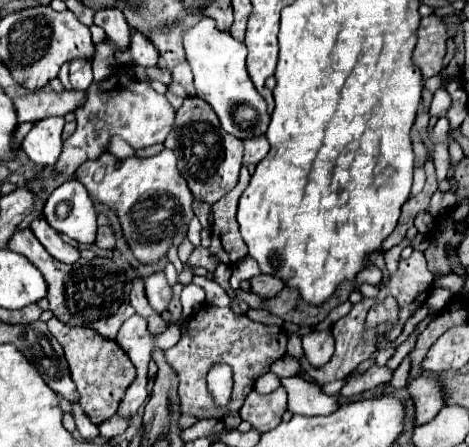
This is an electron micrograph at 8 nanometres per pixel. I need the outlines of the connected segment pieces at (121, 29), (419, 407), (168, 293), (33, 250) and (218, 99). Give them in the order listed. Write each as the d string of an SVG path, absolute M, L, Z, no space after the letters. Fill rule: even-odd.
M118 9L98 11L98 13L94 15L94 23L106 31L108 39L116 45L116 49L120 49L120 51L128 49L132 31L130 31L130 27L128 27L128 23L126 23L122 11L118 11Z
M420 375L408 383L408 391L416 403L416 421L418 425L428 423L446 407L446 397L442 395L442 383L438 375Z
M158 271L146 277L146 297L158 313L168 309L168 303L172 299L172 289L164 277L164 271Z
M30 229L16 231L8 243L8 249L24 255L36 269L40 269L48 283L50 311L62 323L92 327L100 335L106 335L106 339L116 339L120 325L136 313L128 301L130 281L124 269L114 259L94 257L90 261L80 259L76 265L58 263L56 259L50 259L50 255L46 255L44 247L38 243L38 239L34 239L34 233Z
M202 19L196 27L192 27L184 35L184 51L186 51L186 59L188 59L192 73L194 73L196 97L210 103L210 107L214 109L214 113L220 119L222 129L238 139L250 139L250 137L264 135L268 129L268 123L270 123L270 115L266 109L266 101L262 99L262 95L256 91L256 87L252 85L252 81L248 77L248 71L246 71L248 49L246 49L246 45L236 41L228 31L218 31L214 27L214 19ZM240 105L250 105L258 111L258 121L248 131L238 129L238 125L234 123L234 111Z

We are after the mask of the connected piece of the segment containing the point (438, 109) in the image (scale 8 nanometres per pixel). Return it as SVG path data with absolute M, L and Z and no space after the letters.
M440 87L436 93L434 93L434 101L432 101L432 109L430 109L430 117L444 117L448 113L448 109L452 107L452 99L448 95L448 91L444 87Z

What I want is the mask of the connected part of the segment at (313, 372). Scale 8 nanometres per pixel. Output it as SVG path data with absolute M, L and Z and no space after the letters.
M362 299L360 303L352 305L352 311L342 317L340 321L334 323L332 327L332 335L336 339L336 351L332 355L332 359L324 365L324 367L312 367L306 359L300 359L300 373L304 375L302 379L310 381L310 383L316 383L316 385L326 385L330 381L336 381L336 379L344 379L348 377L362 361L370 359L374 355L374 329L368 329L366 331L366 313L372 305L372 299Z

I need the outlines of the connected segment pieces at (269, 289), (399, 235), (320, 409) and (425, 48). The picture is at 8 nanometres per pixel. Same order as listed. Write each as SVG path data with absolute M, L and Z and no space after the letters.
M272 275L252 277L250 283L252 283L252 293L256 293L256 295L262 297L262 299L270 299L270 297L278 295L278 293L286 287L286 283L284 283L282 279L272 277Z
M428 159L426 161L426 185L424 189L410 197L404 207L402 207L402 215L400 215L400 221L398 221L398 227L392 231L392 237L396 237L396 245L406 237L406 231L408 227L414 225L414 217L420 213L420 211L426 211L428 209L428 203L430 203L430 197L434 195L434 191L438 189L438 179L436 179L436 169L434 169L434 163Z
M298 377L282 379L288 391L288 411L298 415L330 415L338 409L334 395L324 395L320 387L300 381Z
M424 17L418 29L418 45L414 49L414 63L422 69L424 79L430 79L442 71L442 61L446 55L448 27L442 17Z

